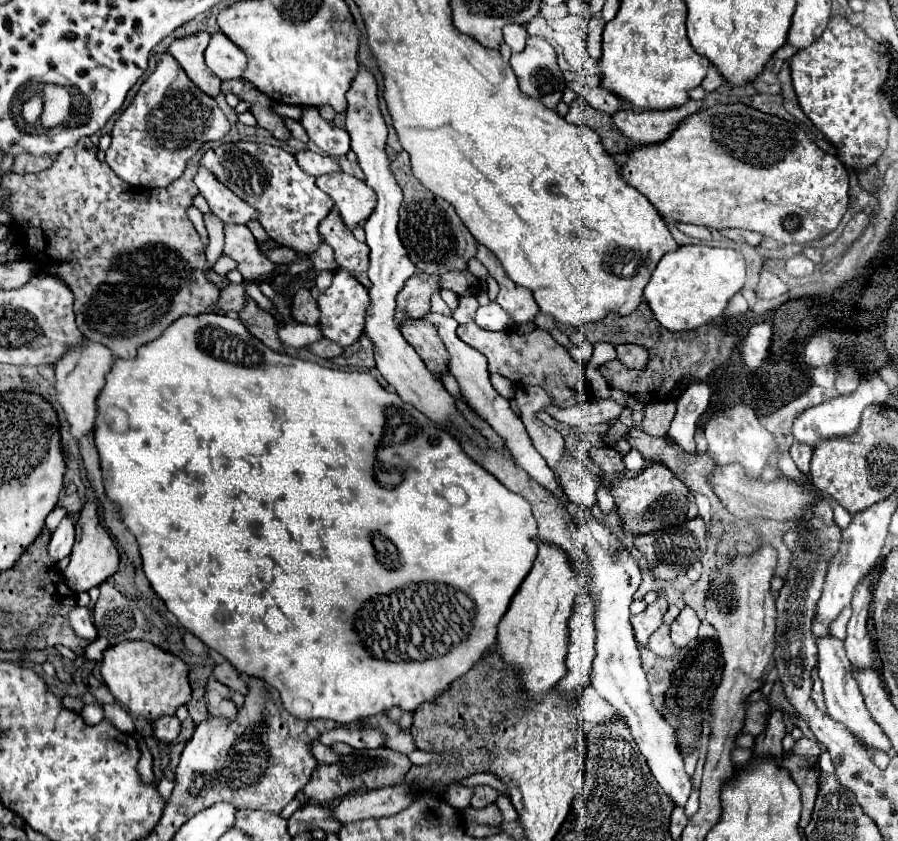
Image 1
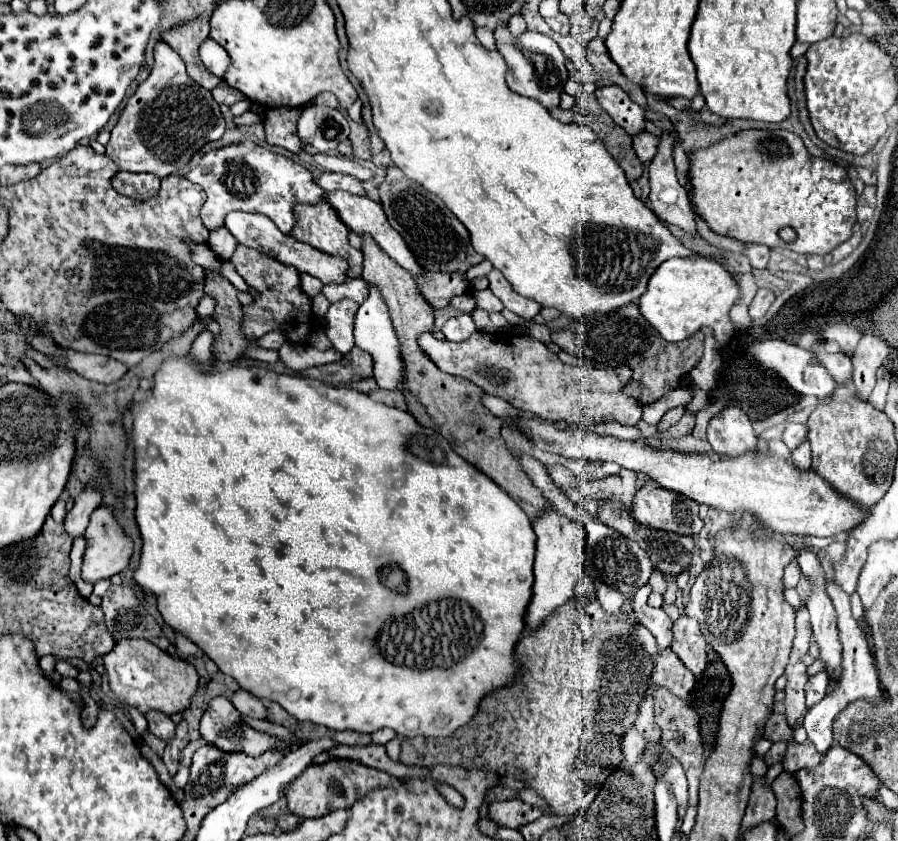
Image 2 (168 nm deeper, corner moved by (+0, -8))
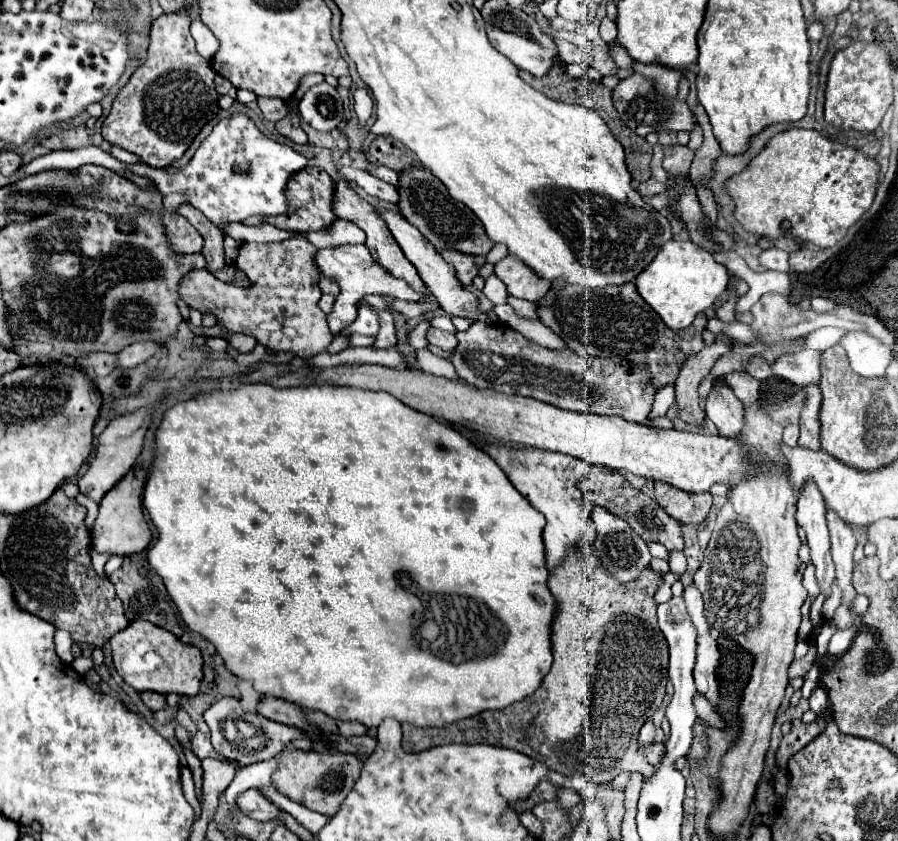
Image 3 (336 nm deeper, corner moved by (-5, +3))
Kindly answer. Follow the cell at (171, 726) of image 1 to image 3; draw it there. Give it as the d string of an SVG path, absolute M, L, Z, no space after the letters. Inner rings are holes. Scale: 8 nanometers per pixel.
M145 691L145 693L141 693L141 699L143 699L143 703L145 703L151 711L161 711L161 709L165 707L165 695L161 695L161 693Z

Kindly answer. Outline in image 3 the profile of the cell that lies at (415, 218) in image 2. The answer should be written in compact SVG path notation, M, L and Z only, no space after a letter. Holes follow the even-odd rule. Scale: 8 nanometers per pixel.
M407 165L401 173L399 173L399 211L401 215L415 225L421 235L437 249L437 251L445 251L445 249L453 249L453 251L461 251L467 255L487 255L493 247L493 241L485 235L485 229L481 225L481 221L475 217L475 213L469 211L469 207L465 207L463 203L455 201L449 193L447 187L427 169L417 167L417 165Z

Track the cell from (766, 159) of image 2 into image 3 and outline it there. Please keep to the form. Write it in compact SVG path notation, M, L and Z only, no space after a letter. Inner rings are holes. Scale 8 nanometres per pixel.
M787 129L767 141L751 163L725 181L735 203L735 219L761 237L781 237L781 221L791 221L793 241L833 247L871 207L879 165L853 147L825 139L819 131Z

